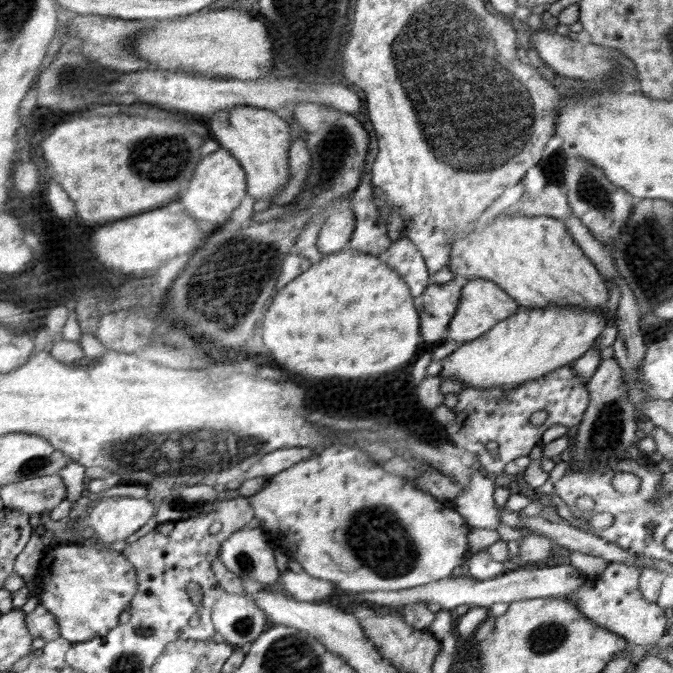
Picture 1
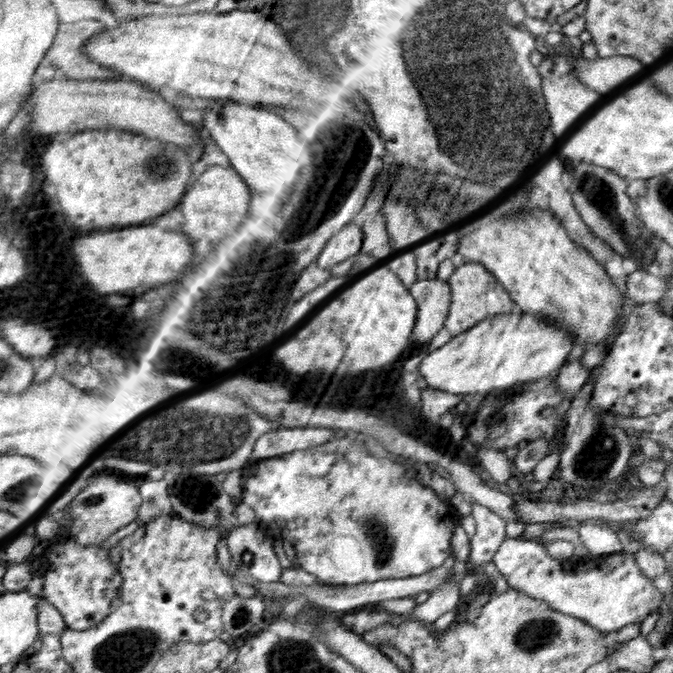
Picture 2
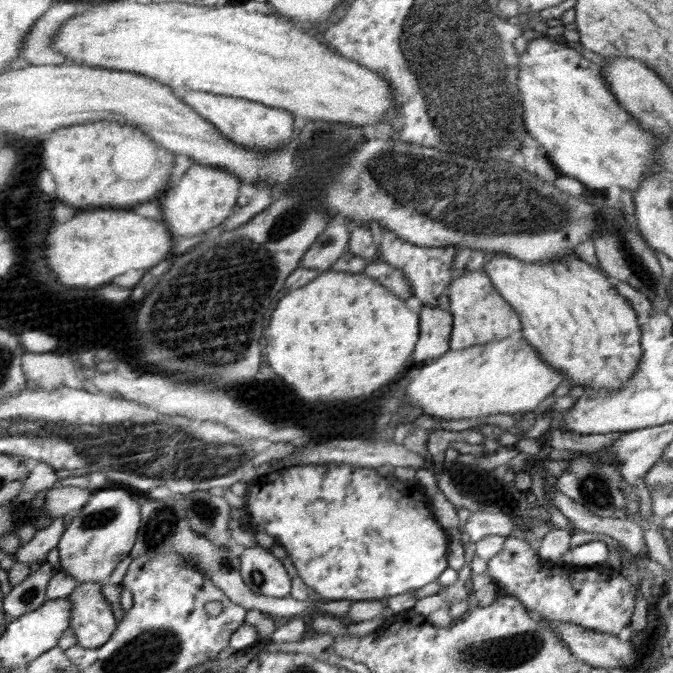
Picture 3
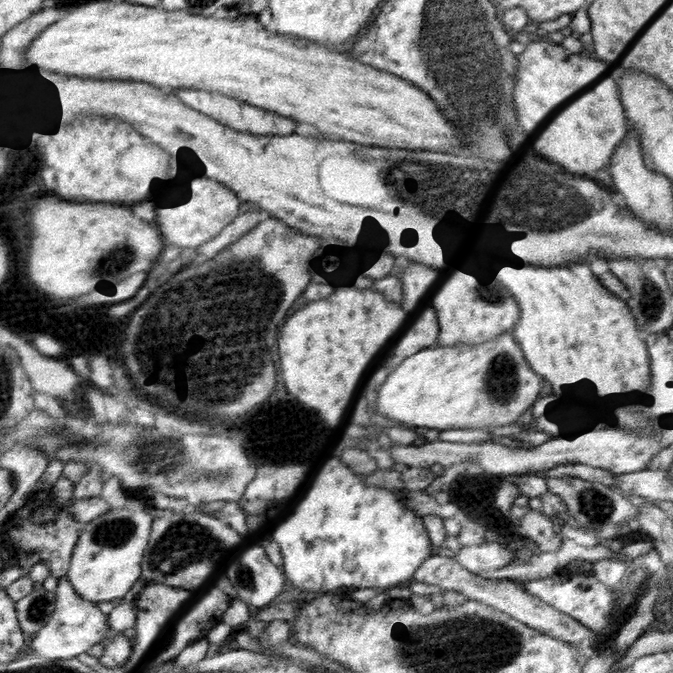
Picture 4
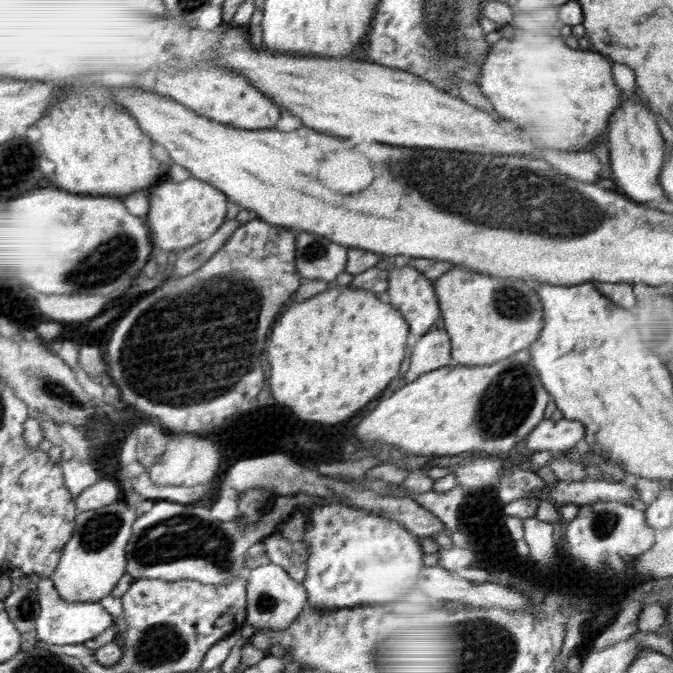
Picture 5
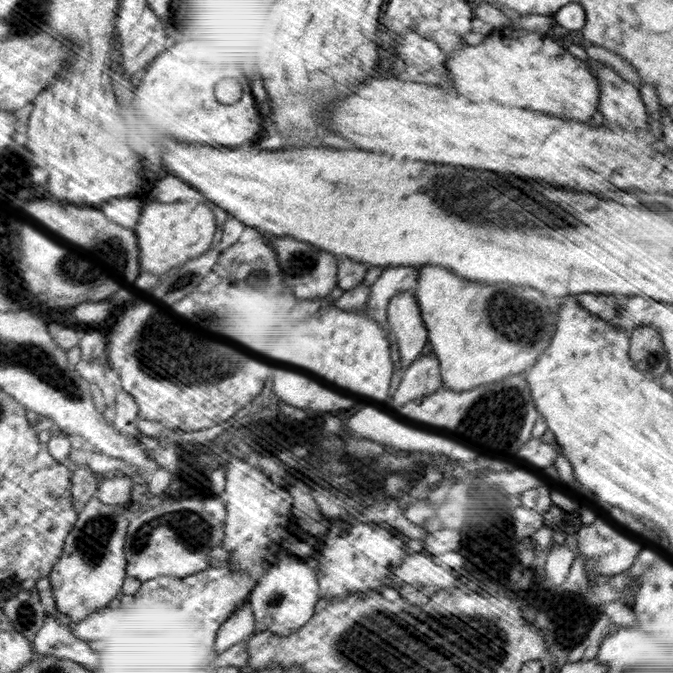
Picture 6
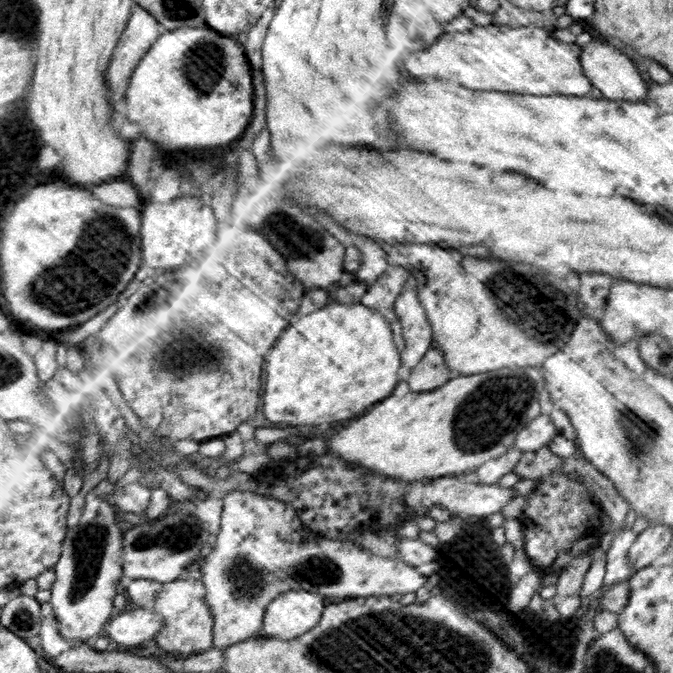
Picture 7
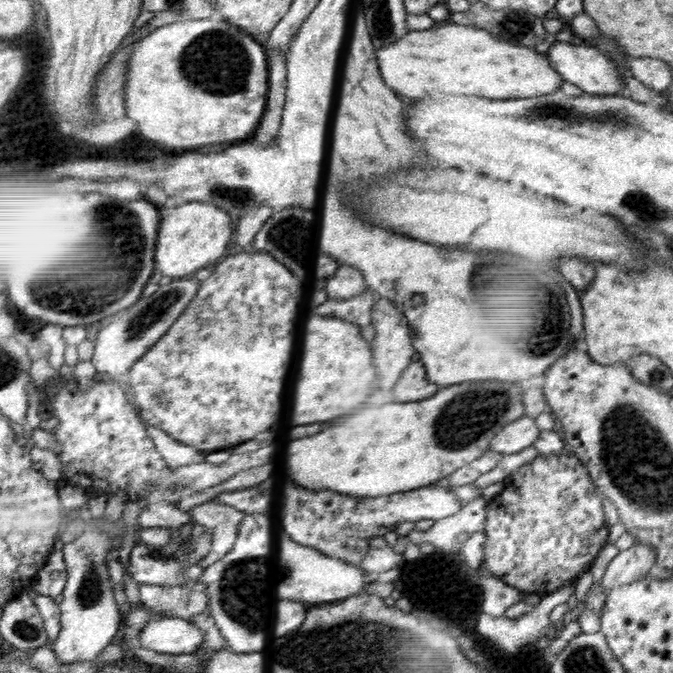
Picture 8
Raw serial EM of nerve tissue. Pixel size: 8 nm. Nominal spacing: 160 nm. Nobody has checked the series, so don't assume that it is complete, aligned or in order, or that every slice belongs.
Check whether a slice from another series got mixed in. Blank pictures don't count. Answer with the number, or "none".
none

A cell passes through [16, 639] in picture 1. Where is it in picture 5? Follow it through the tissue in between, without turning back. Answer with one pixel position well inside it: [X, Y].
[62, 623]

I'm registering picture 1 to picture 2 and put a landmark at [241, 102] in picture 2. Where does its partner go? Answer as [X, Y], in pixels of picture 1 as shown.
[240, 93]

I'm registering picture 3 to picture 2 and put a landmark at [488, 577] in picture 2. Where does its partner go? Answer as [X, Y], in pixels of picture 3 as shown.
[489, 586]

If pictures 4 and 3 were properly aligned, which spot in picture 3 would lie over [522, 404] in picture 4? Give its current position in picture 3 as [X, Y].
[532, 412]

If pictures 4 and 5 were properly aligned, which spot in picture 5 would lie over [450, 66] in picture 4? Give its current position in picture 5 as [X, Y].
[437, 56]

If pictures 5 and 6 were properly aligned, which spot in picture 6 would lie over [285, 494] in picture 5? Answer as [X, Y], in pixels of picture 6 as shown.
[291, 483]

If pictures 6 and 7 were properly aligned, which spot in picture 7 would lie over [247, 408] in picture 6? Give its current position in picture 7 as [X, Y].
[244, 416]

